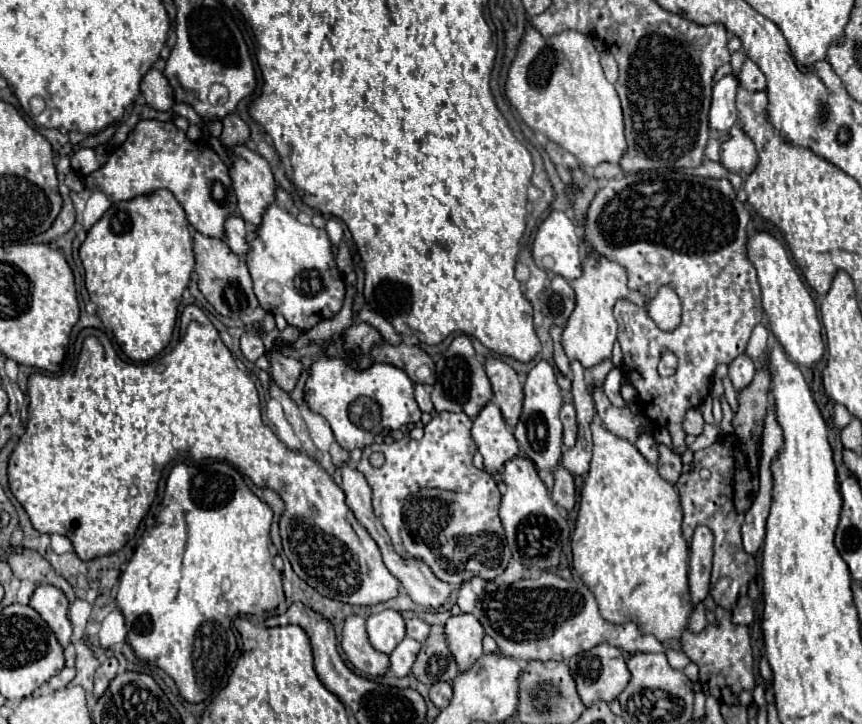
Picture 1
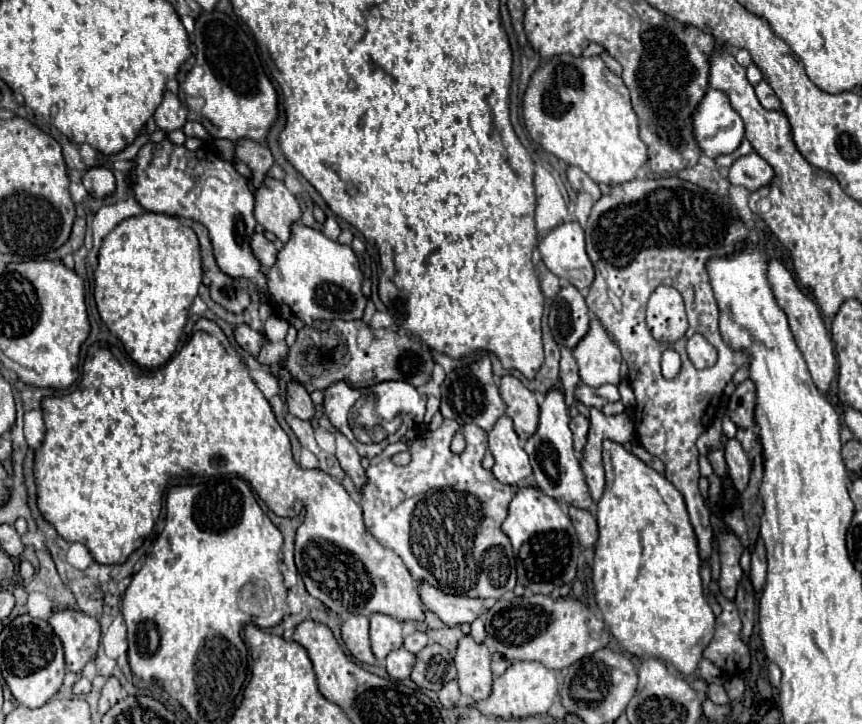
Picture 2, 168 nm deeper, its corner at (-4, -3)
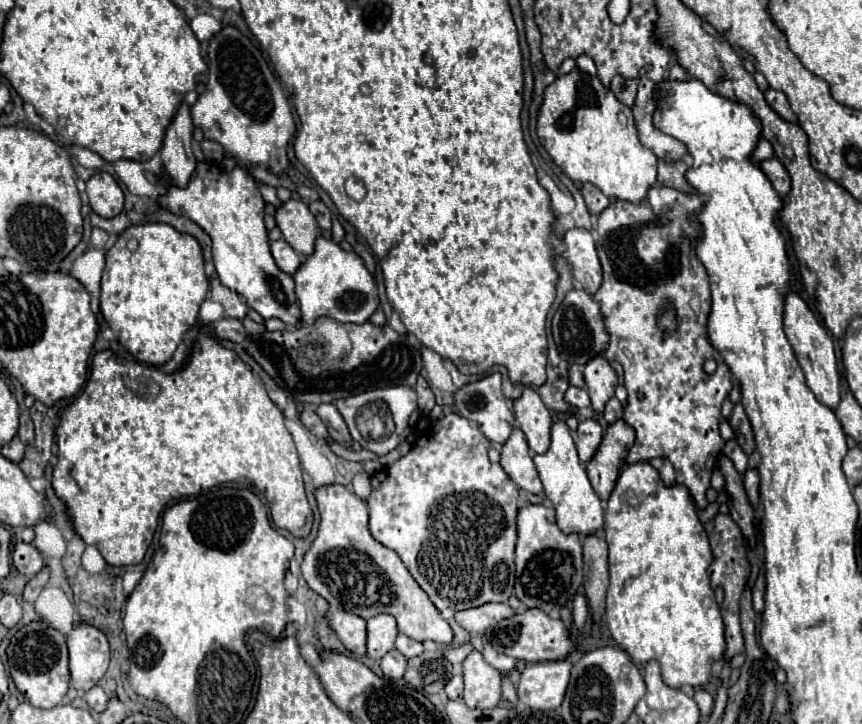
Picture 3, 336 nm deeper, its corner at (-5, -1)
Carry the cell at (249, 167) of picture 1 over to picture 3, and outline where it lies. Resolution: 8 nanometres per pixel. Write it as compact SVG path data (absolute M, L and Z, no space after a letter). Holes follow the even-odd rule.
M288 200L276 212L276 224L280 226L284 240L302 256L314 252L314 242L318 238L318 222L308 206L300 200Z

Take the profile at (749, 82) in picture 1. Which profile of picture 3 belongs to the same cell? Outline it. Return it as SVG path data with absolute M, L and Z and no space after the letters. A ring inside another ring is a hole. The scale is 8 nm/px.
M768 90L766 92L766 102L780 114L780 118L782 120L786 120L786 122L792 122L792 124L798 124L798 120L796 120L796 114L790 110L790 104L788 104L788 100L786 100L786 96L782 94L782 92L778 92L778 90Z

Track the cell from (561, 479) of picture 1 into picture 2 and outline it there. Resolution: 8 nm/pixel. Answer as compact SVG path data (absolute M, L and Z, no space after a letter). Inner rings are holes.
M569 506L569 518L577 530L579 542L585 546L593 546L597 540L597 522L595 522L593 514L585 508Z

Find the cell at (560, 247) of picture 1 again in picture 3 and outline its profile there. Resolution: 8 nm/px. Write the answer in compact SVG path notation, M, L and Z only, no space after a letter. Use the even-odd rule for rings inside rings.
M574 228L564 234L566 252L562 254L572 264L574 278L588 294L596 294L602 284L602 266L596 252L596 242L588 230Z

